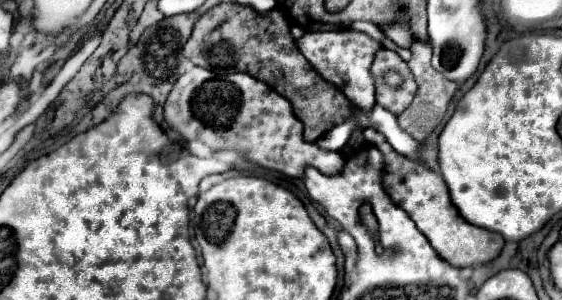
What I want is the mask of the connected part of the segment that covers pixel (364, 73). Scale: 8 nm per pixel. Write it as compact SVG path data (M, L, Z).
M341 29L333 33L307 33L301 43L297 43L299 51L305 59L315 67L315 71L329 83L333 83L339 91L345 93L347 99L361 103L361 107L371 107L375 101L375 79L371 75L371 65L377 51L383 47L379 41L371 39L367 33Z

